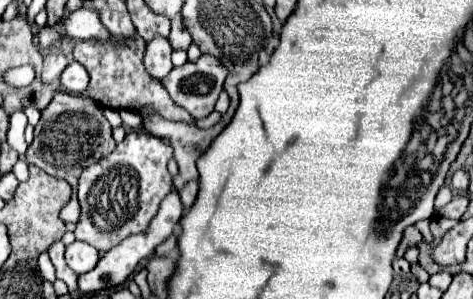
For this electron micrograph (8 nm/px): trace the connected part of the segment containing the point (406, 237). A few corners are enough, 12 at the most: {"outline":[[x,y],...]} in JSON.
{"outline":[[415,227],[403,233],[397,257],[403,257],[405,249],[421,241],[421,233]]}

